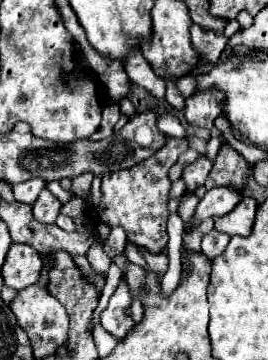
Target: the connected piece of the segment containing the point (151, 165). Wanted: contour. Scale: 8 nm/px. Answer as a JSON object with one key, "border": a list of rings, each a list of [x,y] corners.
{"border":[[[167,137],[167,143],[143,163],[105,175],[101,183],[103,199],[99,203],[99,211],[91,213],[91,219],[95,223],[107,223],[111,227],[123,225],[127,231],[127,239],[133,241],[135,245],[141,245],[153,253],[163,251],[167,245],[167,217],[169,217],[167,193],[171,189],[167,171],[177,161],[177,157],[187,149],[189,149],[187,137],[181,137],[181,139]]]}

